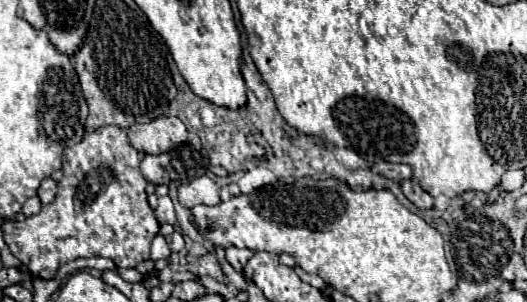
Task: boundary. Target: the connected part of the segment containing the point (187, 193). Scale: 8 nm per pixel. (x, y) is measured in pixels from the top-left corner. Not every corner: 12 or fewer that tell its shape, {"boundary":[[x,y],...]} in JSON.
{"boundary":[[202,175],[178,187],[178,199],[188,209],[218,205],[218,185]]}

